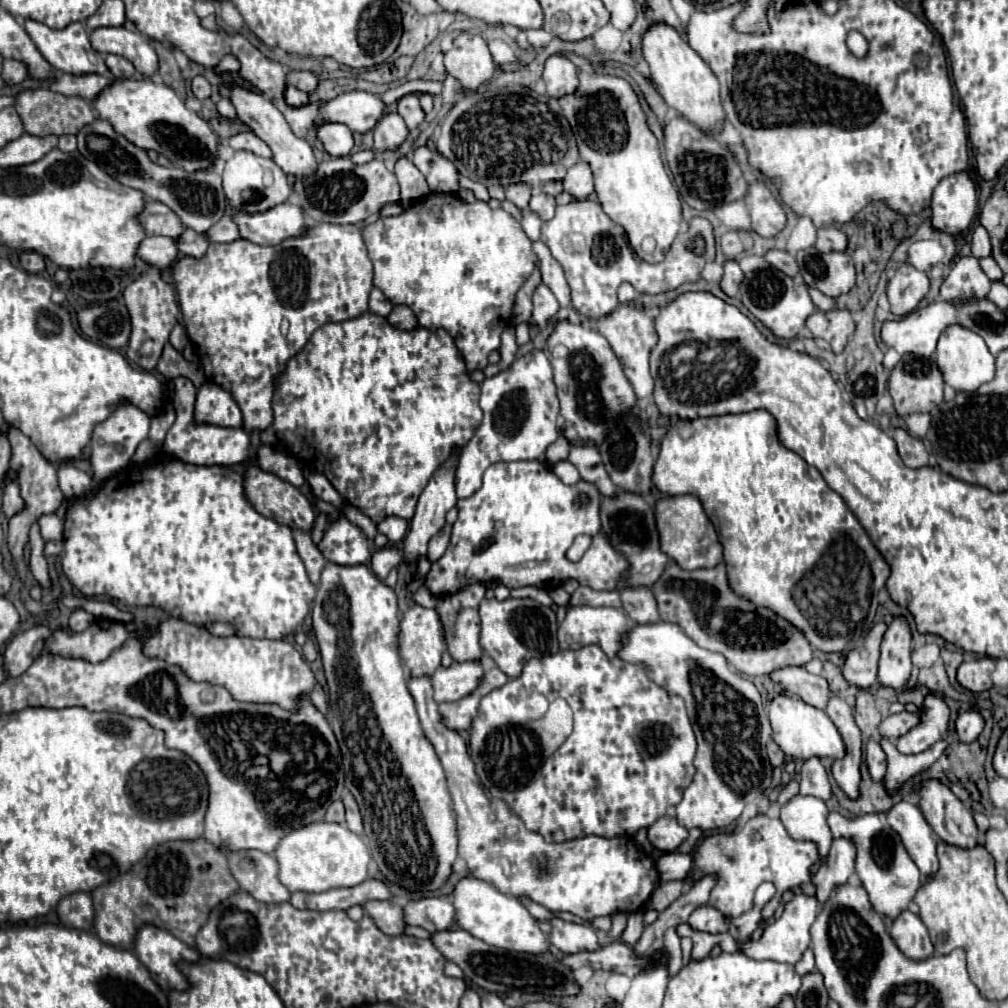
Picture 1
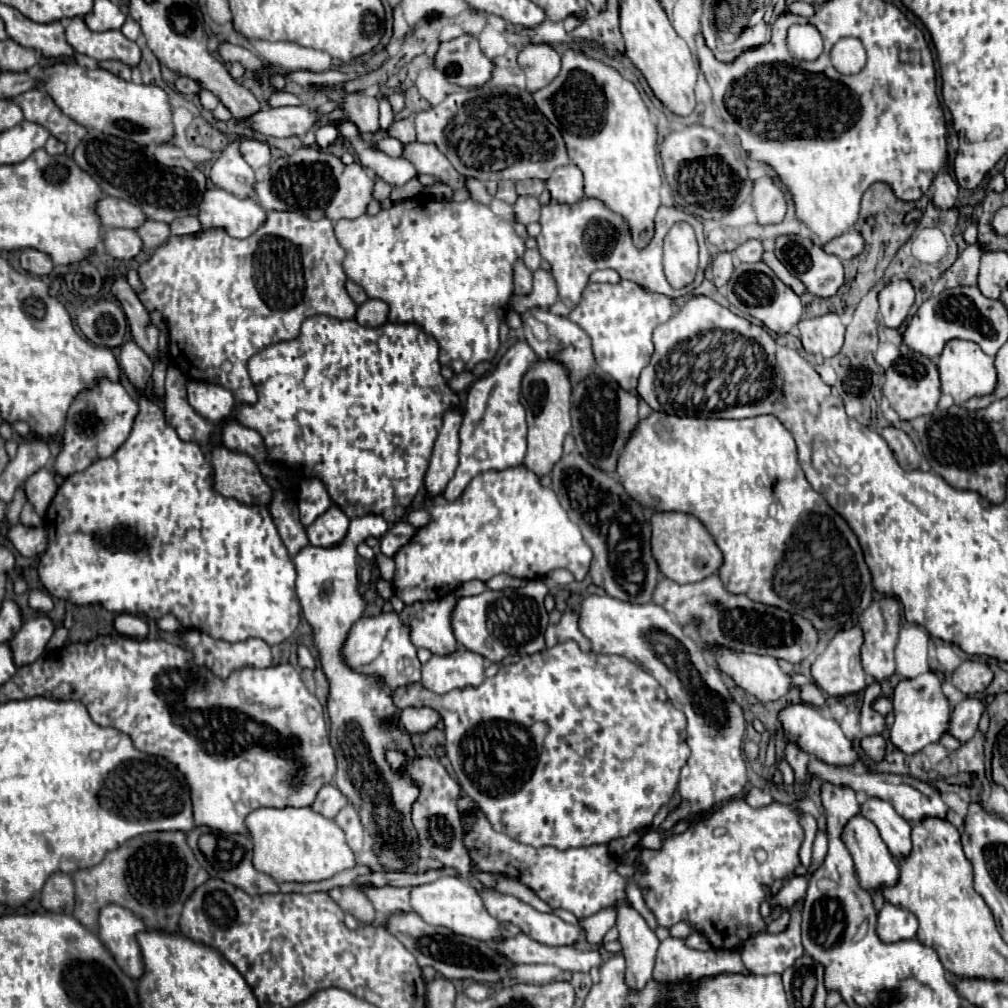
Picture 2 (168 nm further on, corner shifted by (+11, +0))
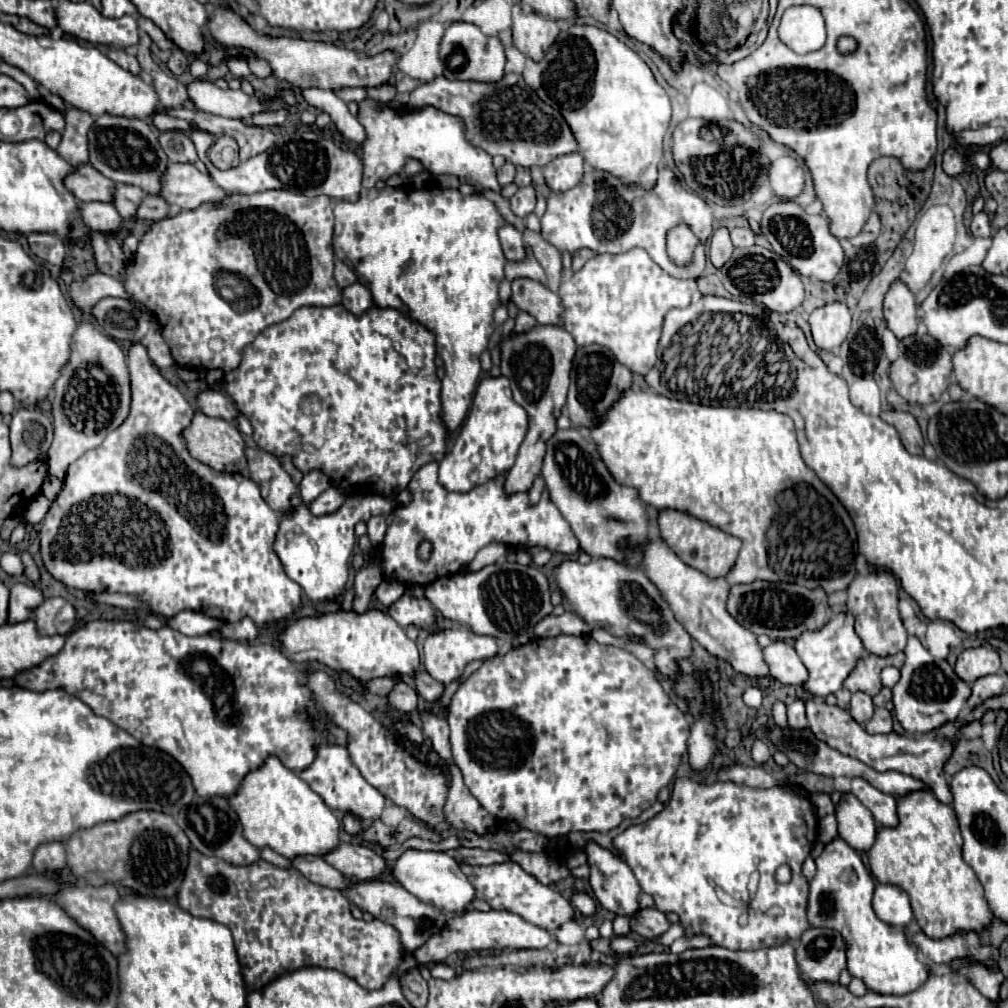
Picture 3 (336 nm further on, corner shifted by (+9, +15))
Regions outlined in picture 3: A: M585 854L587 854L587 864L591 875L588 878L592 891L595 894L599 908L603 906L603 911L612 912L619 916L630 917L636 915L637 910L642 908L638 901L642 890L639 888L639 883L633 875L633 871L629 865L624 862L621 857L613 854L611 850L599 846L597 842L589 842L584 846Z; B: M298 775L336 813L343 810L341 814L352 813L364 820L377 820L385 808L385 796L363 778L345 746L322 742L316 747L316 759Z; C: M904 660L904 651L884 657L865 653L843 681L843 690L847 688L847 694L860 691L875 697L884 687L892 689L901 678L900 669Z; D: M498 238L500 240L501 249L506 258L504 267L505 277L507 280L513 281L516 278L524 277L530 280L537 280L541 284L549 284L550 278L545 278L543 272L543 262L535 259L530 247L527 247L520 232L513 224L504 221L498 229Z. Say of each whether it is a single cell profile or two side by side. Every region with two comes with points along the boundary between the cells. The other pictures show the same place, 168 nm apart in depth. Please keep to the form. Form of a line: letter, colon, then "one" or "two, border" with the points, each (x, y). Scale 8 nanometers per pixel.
A: one
B: one
C: two, border (899, 669), (895, 665), (887, 665), (880, 672), (880, 682), (884, 686)
D: two, border (526, 245), (522, 258), (506, 259)

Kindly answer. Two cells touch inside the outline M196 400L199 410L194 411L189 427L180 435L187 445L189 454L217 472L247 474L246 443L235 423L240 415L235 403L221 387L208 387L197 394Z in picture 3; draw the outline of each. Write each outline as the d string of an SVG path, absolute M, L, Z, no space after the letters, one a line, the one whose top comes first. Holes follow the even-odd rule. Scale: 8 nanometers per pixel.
M221 387L203 390L197 394L196 402L206 416L217 417L228 422L235 422L240 413L235 403L224 393Z
M199 409L194 411L189 427L180 436L183 437L189 454L202 464L207 464L217 472L247 474L246 443L235 422L206 416Z

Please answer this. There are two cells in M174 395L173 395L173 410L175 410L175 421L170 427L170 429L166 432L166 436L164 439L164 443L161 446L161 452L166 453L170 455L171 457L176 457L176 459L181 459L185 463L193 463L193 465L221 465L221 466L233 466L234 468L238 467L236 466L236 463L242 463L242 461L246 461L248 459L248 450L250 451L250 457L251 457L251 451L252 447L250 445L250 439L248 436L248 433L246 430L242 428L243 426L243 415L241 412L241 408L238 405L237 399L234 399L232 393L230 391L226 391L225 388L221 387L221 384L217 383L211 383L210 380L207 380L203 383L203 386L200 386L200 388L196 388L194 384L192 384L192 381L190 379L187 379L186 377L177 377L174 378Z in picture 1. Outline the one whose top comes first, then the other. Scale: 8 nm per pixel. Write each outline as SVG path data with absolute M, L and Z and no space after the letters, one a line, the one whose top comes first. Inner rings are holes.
M186 377L174 378L173 382L174 382L175 389L174 389L174 395L173 395L173 408L172 409L175 410L175 421L172 427L170 427L170 429L166 432L164 443L161 446L161 452L166 453L170 455L171 457L176 457L176 459L181 459L185 463L193 463L193 465L206 465L206 466L209 466L209 465L229 466L231 465L234 468L238 467L236 466L236 463L242 463L242 461L246 461L246 459L248 459L248 450L250 451L250 457L251 457L251 451L253 448L250 445L251 440L249 439L249 436L246 430L244 430L242 427L230 428L229 426L219 426L219 425L211 425L208 423L198 423L196 420L196 416L194 416L195 401L197 398L196 386L192 384L192 381L190 381L190 379L187 379Z
M210 380L197 388L194 416L198 423L230 428L243 426L243 415L237 399L221 384L211 383Z

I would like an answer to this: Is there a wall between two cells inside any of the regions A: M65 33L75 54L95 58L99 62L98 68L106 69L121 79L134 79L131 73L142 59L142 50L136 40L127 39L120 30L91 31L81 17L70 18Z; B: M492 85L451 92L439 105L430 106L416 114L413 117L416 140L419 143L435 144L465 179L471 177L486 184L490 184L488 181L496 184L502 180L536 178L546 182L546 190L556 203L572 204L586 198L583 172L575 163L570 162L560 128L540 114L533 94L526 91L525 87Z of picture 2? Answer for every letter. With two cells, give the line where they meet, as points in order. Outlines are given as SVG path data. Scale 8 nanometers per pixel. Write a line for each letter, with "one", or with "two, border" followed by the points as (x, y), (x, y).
A: two, border (99, 62), (105, 59), (116, 59), (134, 69)
B: two, border (570, 162), (558, 166), (545, 181)

